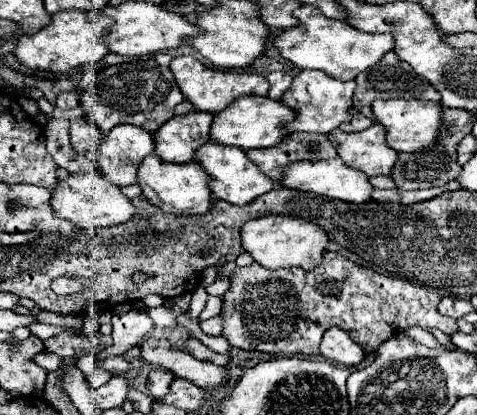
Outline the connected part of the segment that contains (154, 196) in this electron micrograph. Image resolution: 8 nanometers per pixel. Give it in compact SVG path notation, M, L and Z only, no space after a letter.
M150 153L138 167L138 185L142 189L142 197L152 205L160 207L170 215L198 215L206 213L210 207L210 189L206 189L206 173L196 161L190 163L162 163L158 155Z

